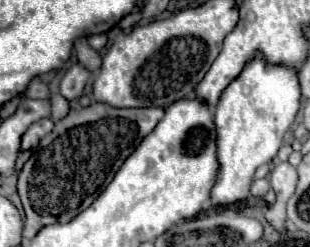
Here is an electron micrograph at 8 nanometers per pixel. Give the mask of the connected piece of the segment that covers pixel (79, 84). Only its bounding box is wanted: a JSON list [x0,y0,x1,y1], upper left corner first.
[61,64,91,100]

